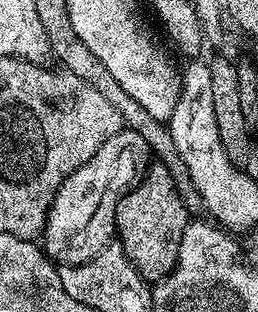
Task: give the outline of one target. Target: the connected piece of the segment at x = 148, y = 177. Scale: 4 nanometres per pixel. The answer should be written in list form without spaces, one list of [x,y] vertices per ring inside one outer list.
[[[148,164],[145,172],[147,174],[143,178],[140,176],[120,196],[115,208],[115,232],[117,243],[125,251],[129,263],[133,263],[144,281],[154,283],[170,275],[177,263],[177,255],[181,251],[181,235],[185,235],[189,210],[179,197],[173,175],[169,175],[163,164]]]

